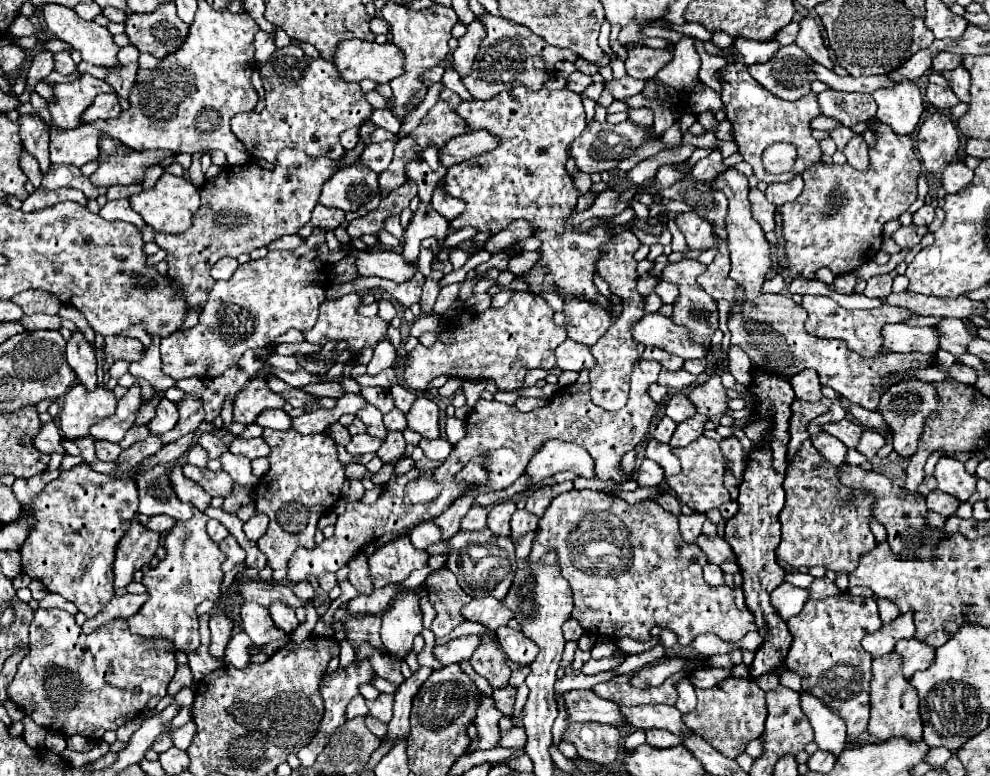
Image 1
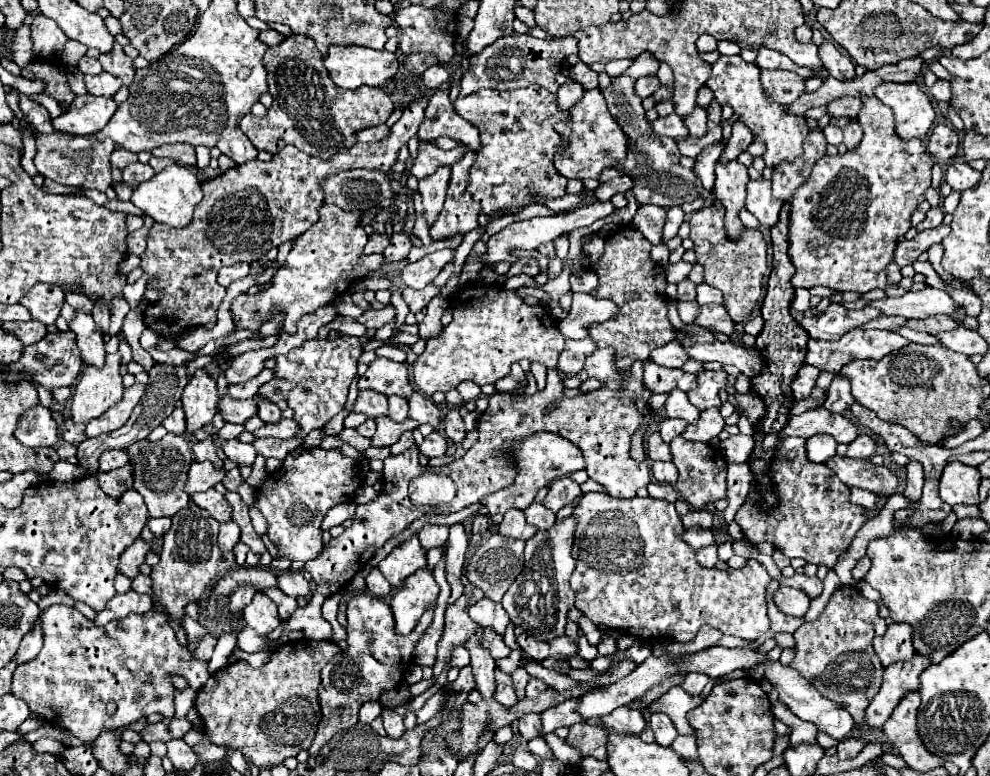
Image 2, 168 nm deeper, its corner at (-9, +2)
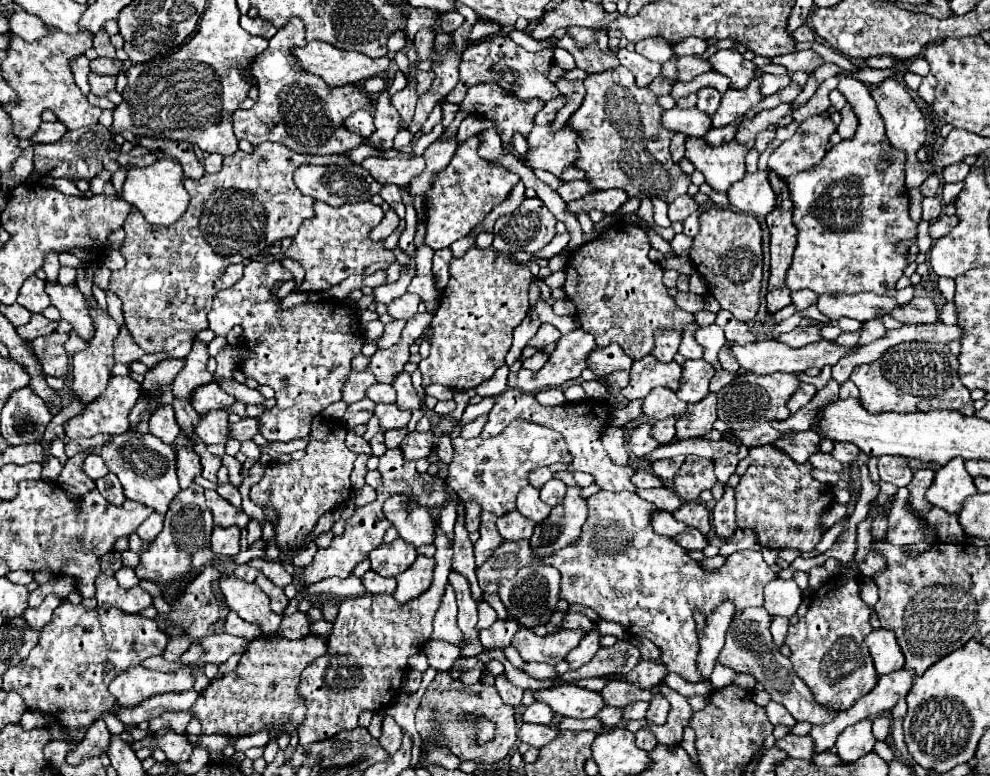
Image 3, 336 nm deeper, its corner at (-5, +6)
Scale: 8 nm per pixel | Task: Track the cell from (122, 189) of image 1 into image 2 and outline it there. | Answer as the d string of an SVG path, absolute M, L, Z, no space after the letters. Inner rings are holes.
M139 161L133 163L133 165L127 165L127 167L123 169L123 181L125 181L131 189L135 189L139 183L151 179L153 175L155 175L153 167L151 167L151 165L143 165L143 163L139 163Z

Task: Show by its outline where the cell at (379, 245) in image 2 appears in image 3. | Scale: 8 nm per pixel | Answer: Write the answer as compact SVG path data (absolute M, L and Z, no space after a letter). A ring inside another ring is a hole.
M387 211L383 221L371 231L371 239L387 239L399 225L399 217L393 211Z

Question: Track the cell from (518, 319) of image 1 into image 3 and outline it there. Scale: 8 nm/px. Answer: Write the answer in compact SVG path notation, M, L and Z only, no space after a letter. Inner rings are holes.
M477 245L469 247L461 259L453 257L449 261L449 275L451 277L441 293L441 303L435 313L435 319L429 325L431 333L423 333L423 337L429 339L431 353L419 363L419 369L423 373L423 385L441 383L451 389L465 391L491 379L493 373L505 363L505 355L511 349L513 341L513 329L523 321L529 311L527 289L533 275L527 267L521 267L519 263L511 261L509 253L497 253L493 247L479 249Z

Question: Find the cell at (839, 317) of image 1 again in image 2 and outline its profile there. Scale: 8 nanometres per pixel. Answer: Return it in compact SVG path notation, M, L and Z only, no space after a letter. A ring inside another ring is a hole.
M831 303L823 313L817 313L813 317L803 317L801 327L813 339L833 341L843 333L859 327L859 323L869 323L875 317L881 317L881 313L877 313L875 307L851 311L851 309L845 309L841 303Z

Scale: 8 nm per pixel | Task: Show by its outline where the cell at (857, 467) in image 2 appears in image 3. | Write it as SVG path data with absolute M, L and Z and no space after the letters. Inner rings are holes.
M821 451L813 453L813 457L809 457L809 463L823 471L835 471L835 473L841 471L841 463L837 463L831 453L821 453Z

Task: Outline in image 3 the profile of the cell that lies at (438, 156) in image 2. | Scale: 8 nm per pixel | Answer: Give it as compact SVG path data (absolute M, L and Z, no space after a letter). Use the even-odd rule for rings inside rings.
M367 157L361 163L381 185L407 185L413 177L417 177L425 169L425 159L381 159L381 157Z

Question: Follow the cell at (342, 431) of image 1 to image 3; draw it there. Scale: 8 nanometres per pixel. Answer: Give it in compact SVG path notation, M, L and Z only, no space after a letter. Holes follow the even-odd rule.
M349 431L347 433L347 447L353 451L353 453L365 453L365 455L371 455L371 445L363 439L363 437L359 437L359 435L355 435L353 431Z

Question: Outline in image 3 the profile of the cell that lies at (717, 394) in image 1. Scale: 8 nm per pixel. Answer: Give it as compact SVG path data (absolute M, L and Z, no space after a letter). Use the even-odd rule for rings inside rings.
M687 359L683 365L683 379L681 379L677 397L685 403L701 401L709 393L709 381L713 373L715 373L713 365L709 365L705 359L699 359L699 361Z

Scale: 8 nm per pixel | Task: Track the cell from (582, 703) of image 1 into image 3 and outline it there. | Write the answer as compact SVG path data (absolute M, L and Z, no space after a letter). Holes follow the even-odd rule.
M531 703L525 713L523 713L523 721L525 723L541 723L541 725L549 725L553 719L553 711L549 709L549 705L545 703Z

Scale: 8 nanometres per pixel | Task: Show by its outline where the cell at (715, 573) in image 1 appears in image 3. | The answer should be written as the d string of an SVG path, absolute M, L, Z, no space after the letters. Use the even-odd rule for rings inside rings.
M687 527L685 533L679 533L673 537L683 549L703 549L707 545L705 537L699 533L699 529L693 529L693 527Z

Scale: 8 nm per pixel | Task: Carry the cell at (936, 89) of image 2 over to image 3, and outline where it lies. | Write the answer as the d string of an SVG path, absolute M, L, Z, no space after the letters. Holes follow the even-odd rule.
M929 73L929 75L925 75L925 77L923 77L921 87L917 89L917 95L919 95L919 97L925 101L925 103L929 103L929 105L933 103L933 97L935 97L935 95L933 95L935 85L937 85L937 79L935 79L935 77Z

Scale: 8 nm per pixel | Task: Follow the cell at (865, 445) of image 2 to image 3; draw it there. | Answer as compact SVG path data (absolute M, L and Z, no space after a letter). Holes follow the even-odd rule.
M835 443L831 455L841 463L851 463L859 455L859 449L853 443Z

